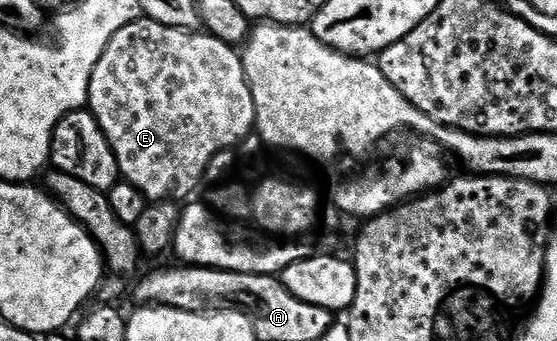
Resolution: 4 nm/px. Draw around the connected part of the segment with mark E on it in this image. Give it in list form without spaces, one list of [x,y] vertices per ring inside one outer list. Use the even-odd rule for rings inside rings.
[[[139,17],[133,23],[124,25],[124,29],[120,29],[120,33],[116,33],[116,37],[112,37],[112,41],[108,41],[100,61],[96,61],[96,69],[92,69],[88,110],[94,114],[100,129],[112,145],[121,178],[136,189],[140,189],[140,193],[145,199],[155,203],[189,200],[193,196],[190,194],[197,189],[198,182],[201,184],[205,180],[208,161],[212,161],[212,157],[216,157],[216,153],[237,148],[242,140],[255,130],[256,105],[252,101],[252,89],[246,80],[241,54],[214,35],[206,34],[205,30],[185,31],[179,27],[160,25],[145,17]]]

